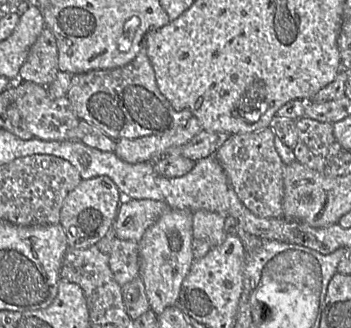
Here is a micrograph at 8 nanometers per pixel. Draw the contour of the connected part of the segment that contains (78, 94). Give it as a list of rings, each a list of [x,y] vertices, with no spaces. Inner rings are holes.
[[[144,46],[135,59],[125,66],[72,75],[66,97],[79,119],[116,141],[122,138],[135,139],[149,135],[161,135],[183,127],[193,117],[189,110],[175,110],[167,98],[160,92],[153,67]]]

